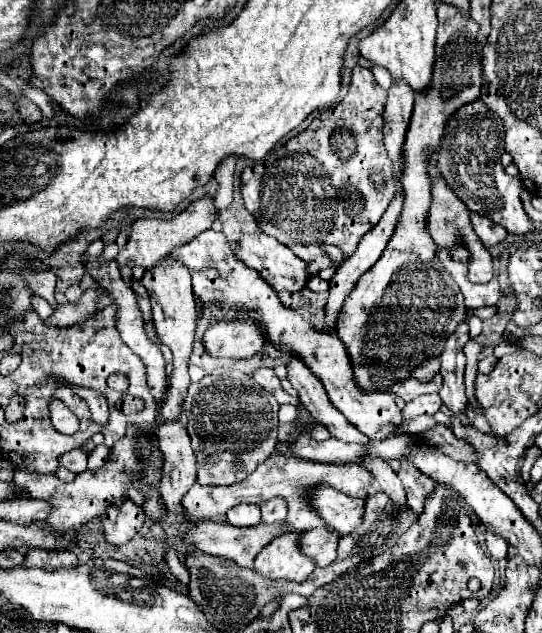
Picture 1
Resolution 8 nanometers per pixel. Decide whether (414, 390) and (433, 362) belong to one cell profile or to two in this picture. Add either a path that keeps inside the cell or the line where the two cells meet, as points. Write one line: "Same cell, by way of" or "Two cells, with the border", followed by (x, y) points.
Two cells, with the border (409, 378), (412, 378), (414, 381), (420, 383), (429, 383), (433, 378), (435, 378), (437, 374), (439, 374)

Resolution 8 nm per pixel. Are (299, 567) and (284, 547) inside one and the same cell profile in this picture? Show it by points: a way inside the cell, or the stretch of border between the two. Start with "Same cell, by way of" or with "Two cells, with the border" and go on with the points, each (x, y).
Same cell, by way of (291, 565)

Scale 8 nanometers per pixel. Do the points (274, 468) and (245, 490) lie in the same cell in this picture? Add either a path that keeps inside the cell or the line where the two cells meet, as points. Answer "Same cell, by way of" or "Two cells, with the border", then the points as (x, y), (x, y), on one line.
Same cell, by way of (260, 484)

